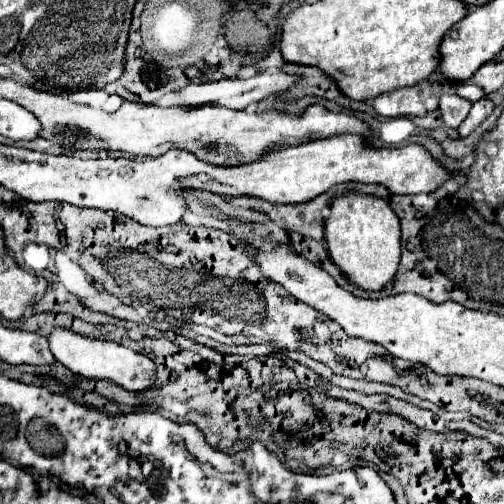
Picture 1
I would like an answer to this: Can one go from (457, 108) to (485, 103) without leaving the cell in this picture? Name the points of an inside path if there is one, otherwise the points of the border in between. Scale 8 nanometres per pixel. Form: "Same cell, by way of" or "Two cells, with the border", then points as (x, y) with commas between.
Two cells, with the border (458, 130), (458, 127), (468, 116), (472, 102)

